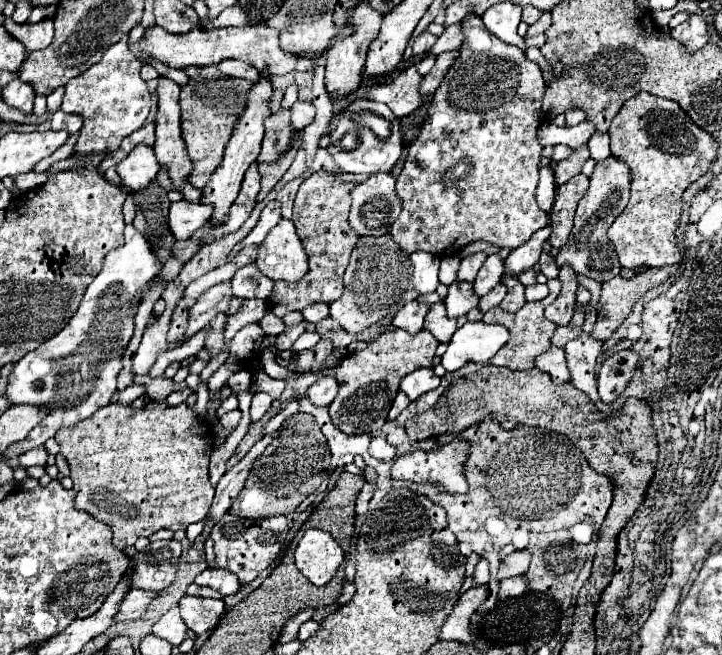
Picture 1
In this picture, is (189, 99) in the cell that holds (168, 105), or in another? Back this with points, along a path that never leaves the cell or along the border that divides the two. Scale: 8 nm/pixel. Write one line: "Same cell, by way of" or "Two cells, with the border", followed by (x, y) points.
Two cells, with the border (181, 88), (179, 94), (181, 136), (187, 149), (188, 157), (191, 159), (191, 173), (188, 175), (187, 181)

